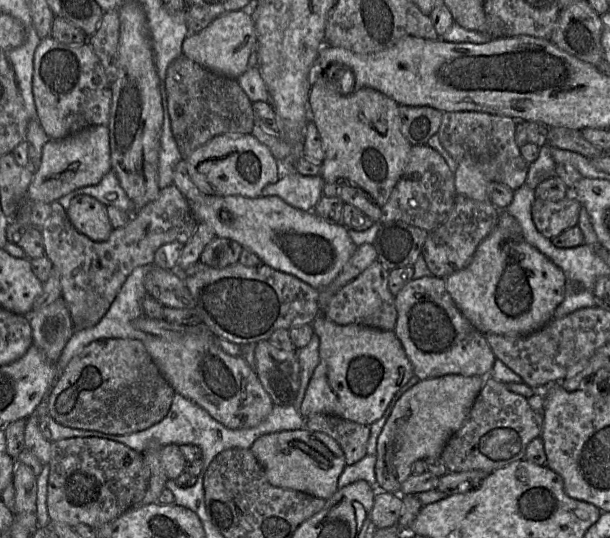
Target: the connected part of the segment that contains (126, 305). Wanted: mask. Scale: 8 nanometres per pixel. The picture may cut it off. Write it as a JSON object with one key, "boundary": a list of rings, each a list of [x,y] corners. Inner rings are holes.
{"boundary":[[[142,265],[136,267],[123,283],[117,296],[102,319],[93,327],[80,329],[73,333],[56,362],[56,380],[65,369],[69,361],[80,350],[93,341],[109,338],[137,339],[144,341],[147,335],[151,335],[138,330],[133,325],[133,321],[143,314],[142,301],[147,295],[144,279],[146,274],[151,270],[151,267],[152,265]]]}

